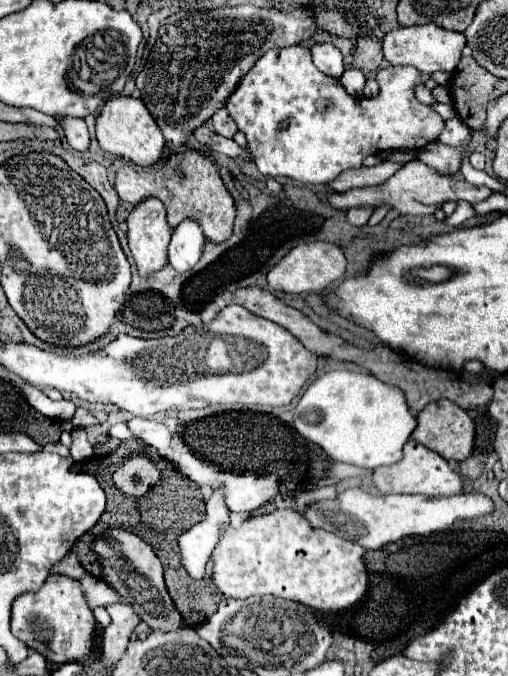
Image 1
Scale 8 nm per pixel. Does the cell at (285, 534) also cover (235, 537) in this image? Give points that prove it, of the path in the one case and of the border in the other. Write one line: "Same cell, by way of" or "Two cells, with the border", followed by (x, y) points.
Same cell, by way of (258, 539)

